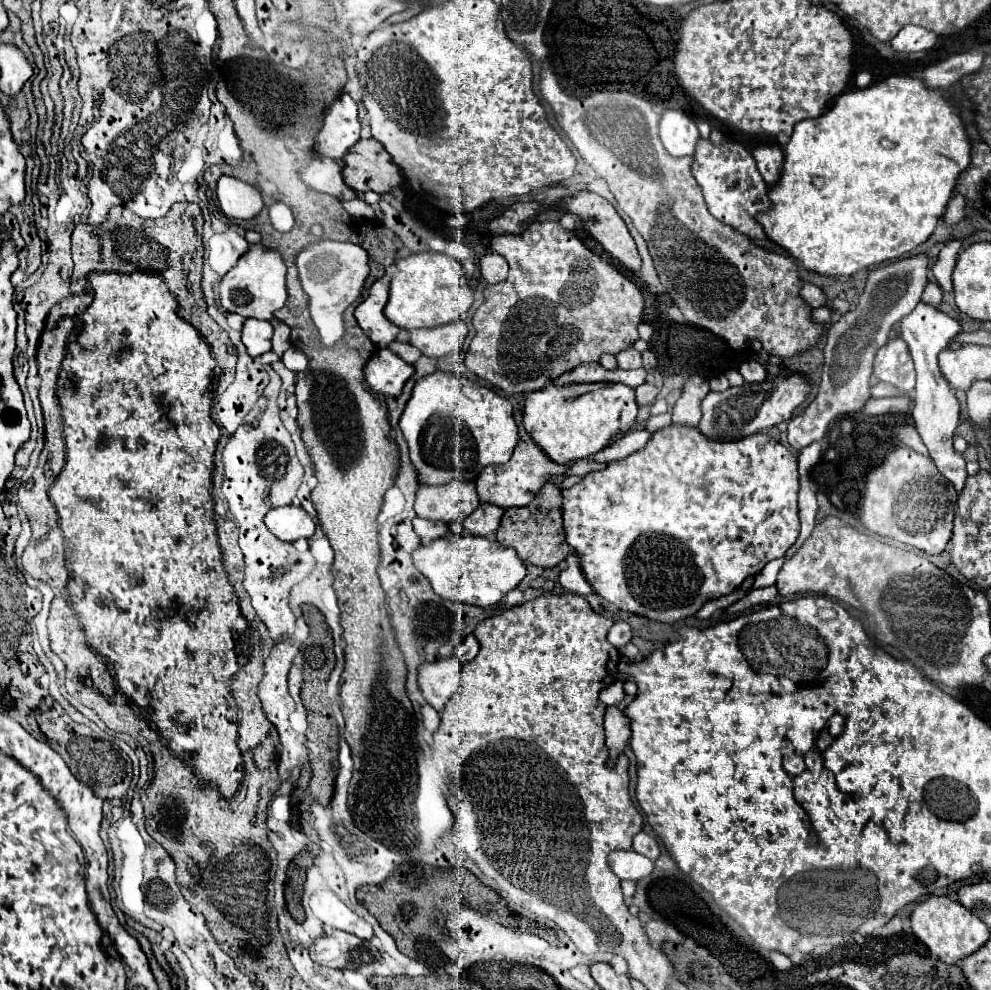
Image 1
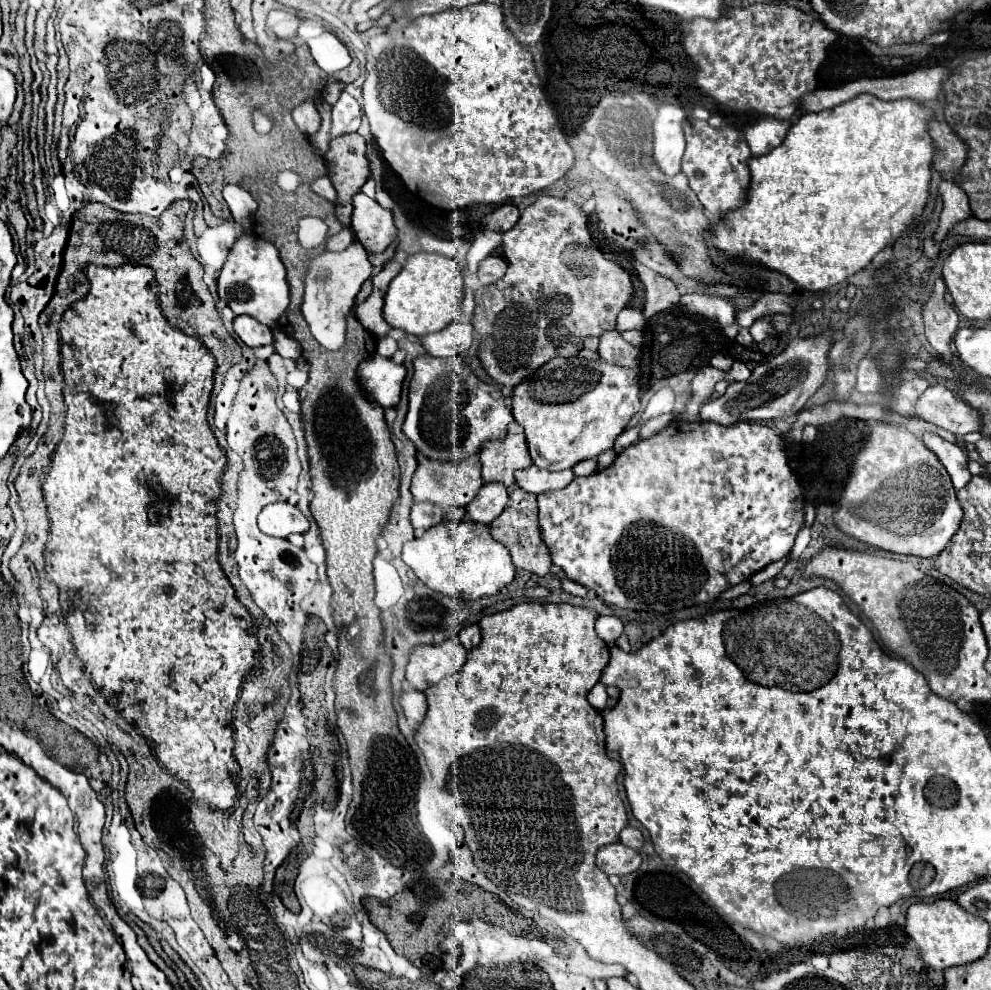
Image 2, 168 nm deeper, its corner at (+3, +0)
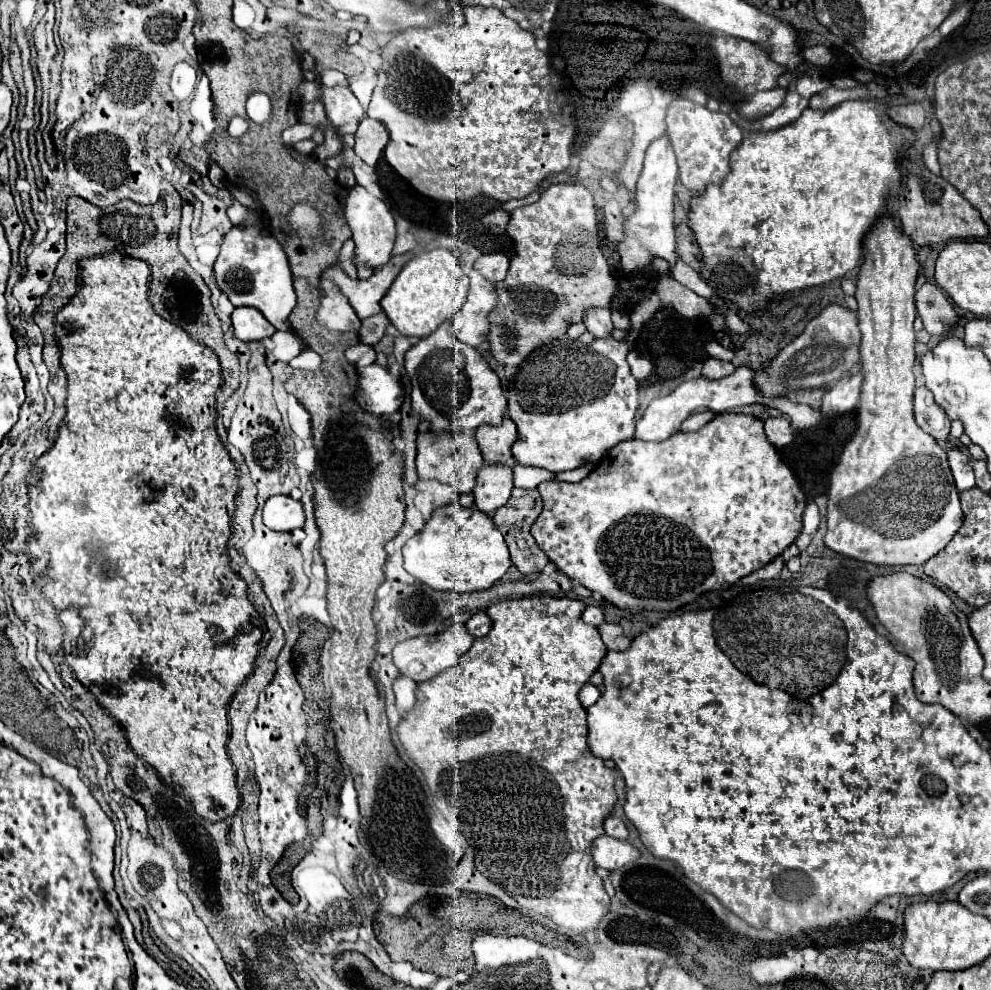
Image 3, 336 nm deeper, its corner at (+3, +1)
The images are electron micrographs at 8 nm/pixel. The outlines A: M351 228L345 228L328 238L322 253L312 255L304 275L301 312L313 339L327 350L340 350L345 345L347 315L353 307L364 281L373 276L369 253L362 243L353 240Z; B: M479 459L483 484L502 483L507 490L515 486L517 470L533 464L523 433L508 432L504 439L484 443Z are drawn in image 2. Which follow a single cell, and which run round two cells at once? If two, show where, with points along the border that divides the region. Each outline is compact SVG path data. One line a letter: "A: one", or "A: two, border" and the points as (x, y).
A: two, border (354, 240), (342, 250), (325, 250)
B: one

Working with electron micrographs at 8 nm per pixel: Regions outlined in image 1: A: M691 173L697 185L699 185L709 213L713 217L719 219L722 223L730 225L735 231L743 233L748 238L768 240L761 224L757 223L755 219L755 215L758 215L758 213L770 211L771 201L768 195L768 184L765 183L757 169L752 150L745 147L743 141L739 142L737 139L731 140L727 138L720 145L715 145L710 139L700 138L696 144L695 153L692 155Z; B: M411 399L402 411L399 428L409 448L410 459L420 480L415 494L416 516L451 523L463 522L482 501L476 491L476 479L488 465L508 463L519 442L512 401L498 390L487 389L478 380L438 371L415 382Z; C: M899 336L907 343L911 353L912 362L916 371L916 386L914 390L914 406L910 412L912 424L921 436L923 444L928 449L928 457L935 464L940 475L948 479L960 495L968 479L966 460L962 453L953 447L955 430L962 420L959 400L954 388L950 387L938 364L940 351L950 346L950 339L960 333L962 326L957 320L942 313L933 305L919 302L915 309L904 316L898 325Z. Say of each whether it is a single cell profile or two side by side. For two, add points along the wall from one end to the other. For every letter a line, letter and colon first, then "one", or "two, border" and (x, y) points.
A: one
B: two, border (420, 482), (443, 484), (453, 479), (472, 480), (475, 482)
C: one

